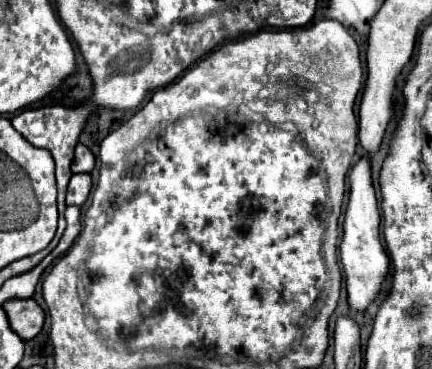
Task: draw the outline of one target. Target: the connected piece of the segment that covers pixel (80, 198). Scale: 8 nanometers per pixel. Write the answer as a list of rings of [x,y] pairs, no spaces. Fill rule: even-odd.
[[[73,175],[67,185],[67,205],[81,207],[91,191],[91,175]]]

